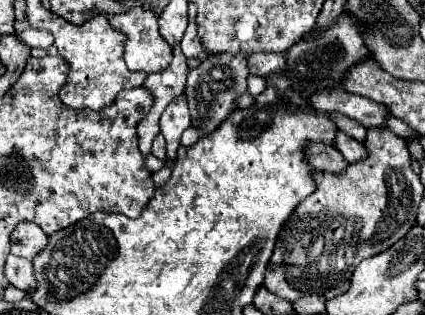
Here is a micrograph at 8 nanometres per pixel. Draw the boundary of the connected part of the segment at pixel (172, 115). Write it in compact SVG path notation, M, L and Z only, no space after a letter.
M183 95L175 97L167 105L167 109L163 111L163 115L159 119L159 125L161 125L161 133L163 133L165 141L167 141L167 159L173 161L175 155L177 155L177 149L179 149L181 133L191 125L187 103L185 103Z

